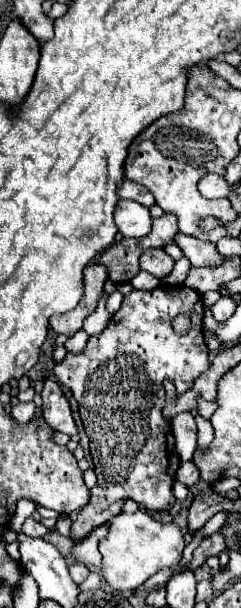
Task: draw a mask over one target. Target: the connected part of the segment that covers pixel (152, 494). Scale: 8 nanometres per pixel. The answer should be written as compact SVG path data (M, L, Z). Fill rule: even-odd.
M158 286L154 290L132 290L124 296L120 310L110 318L108 326L90 338L82 354L68 354L60 364L54 366L54 374L60 384L68 386L78 402L78 412L84 430L90 438L92 468L98 476L96 488L90 490L90 502L84 506L70 528L70 538L74 542L88 536L94 528L106 524L110 518L122 512L128 498L138 502L150 512L162 512L174 506L172 486L176 480L176 470L180 458L174 448L174 436L166 418L162 418L162 408L166 404L162 382L170 378L176 384L178 394L192 388L194 380L210 368L208 348L202 338L202 296L186 286ZM180 314L190 316L190 328L186 334L178 334L172 328L172 320Z

